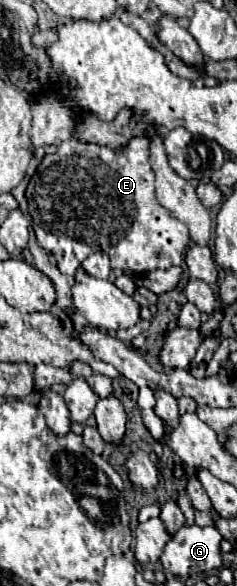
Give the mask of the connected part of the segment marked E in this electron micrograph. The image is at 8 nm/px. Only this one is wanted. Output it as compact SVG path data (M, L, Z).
M77 138L63 142L55 154L43 158L27 186L37 244L51 252L57 268L69 276L77 272L79 264L75 242L81 242L91 252L107 252L113 270L121 268L133 276L179 266L189 246L189 230L161 208L153 182L149 138L133 138L123 152L83 144Z

